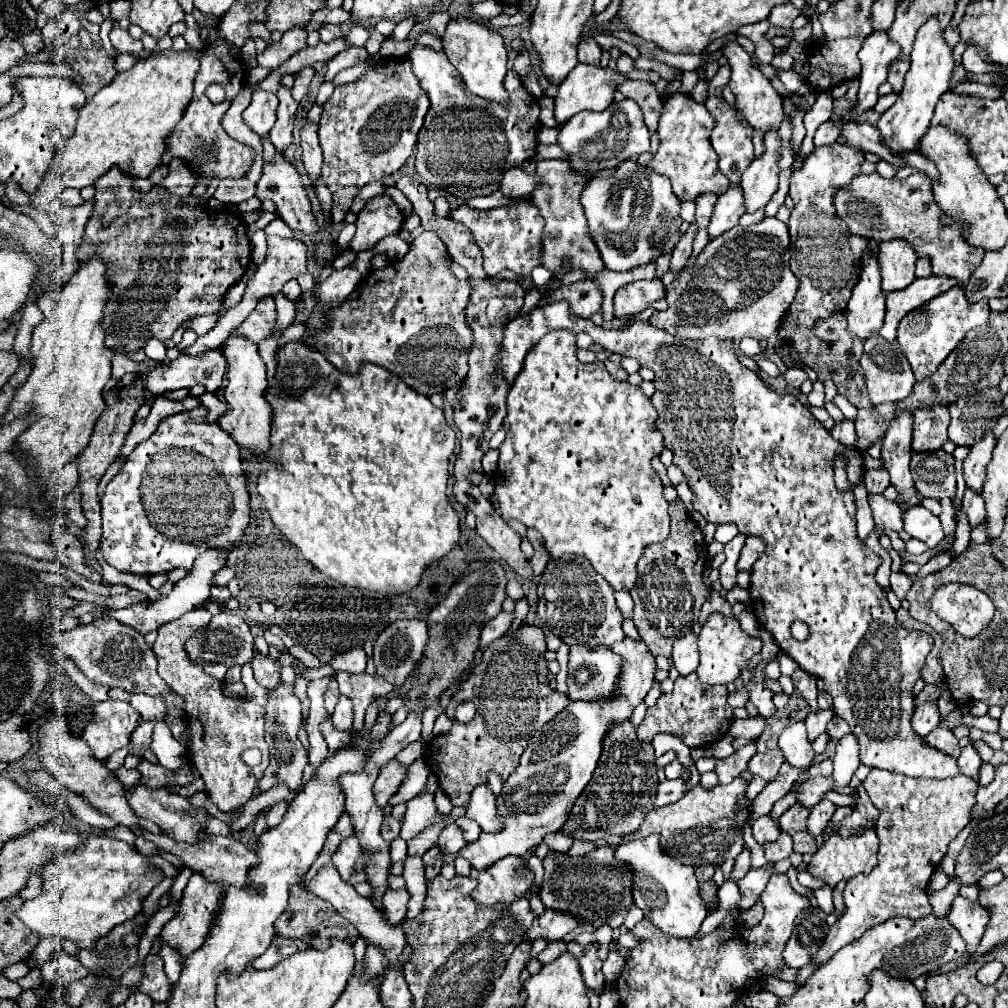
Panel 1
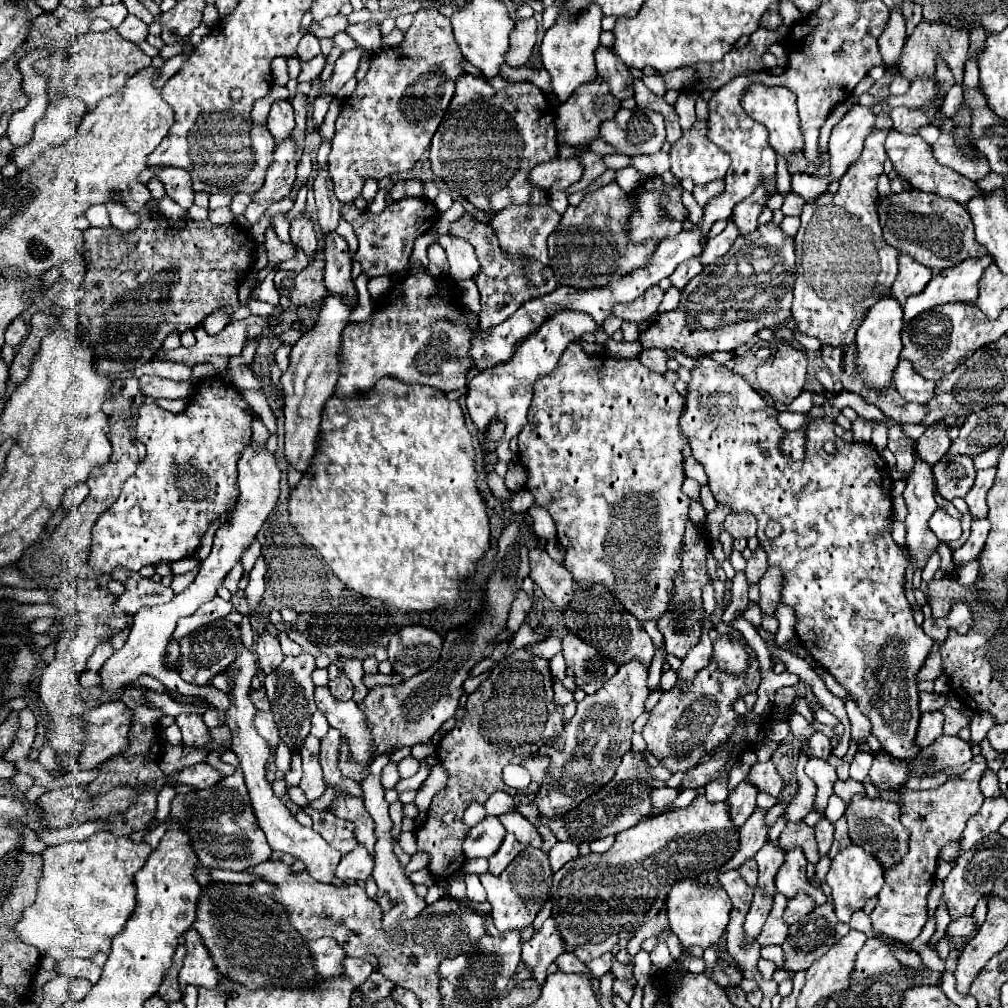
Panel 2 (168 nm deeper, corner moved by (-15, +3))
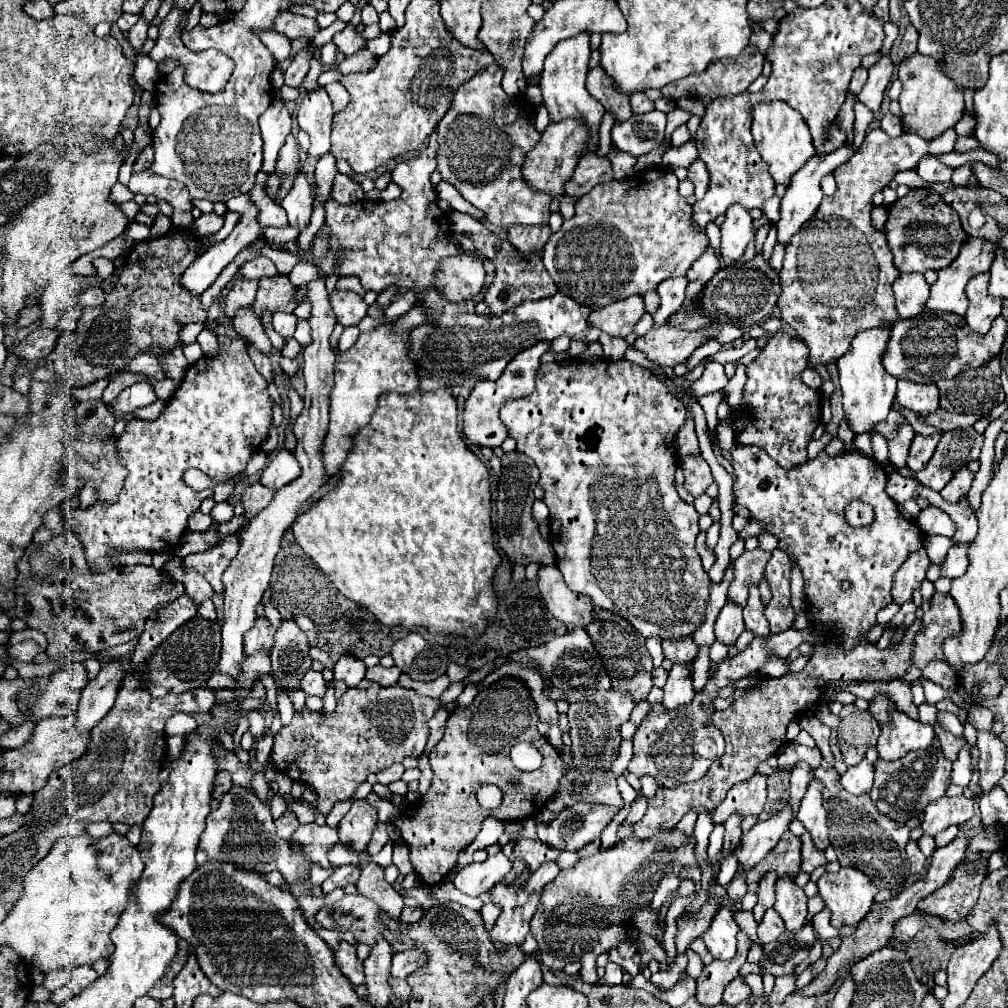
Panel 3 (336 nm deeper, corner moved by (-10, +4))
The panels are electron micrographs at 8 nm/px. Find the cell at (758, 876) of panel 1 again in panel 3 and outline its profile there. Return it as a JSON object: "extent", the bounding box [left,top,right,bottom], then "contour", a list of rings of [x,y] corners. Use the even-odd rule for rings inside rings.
{"extent":[698,931,750,1005],"contour":[[[744,931],[738,933],[738,953],[730,961],[712,961],[704,965],[704,971],[698,979],[698,1003],[702,1005],[720,1005],[724,987],[738,977],[738,969],[746,963],[746,955],[750,949],[750,939]]]}

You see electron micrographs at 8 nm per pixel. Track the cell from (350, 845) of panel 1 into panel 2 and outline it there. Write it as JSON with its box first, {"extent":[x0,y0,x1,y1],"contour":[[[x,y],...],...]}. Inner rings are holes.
{"extent":[337,844,373,880],"contour":[[[361,844],[353,848],[337,866],[337,878],[341,880],[367,880],[371,876],[373,858]]]}

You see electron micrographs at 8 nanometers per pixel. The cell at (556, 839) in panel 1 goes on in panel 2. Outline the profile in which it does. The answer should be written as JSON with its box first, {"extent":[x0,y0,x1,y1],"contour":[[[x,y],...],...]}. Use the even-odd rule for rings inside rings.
{"extent":[549,840,579,872],"contour":[[[563,840],[557,842],[551,850],[549,850],[549,860],[551,860],[551,868],[557,872],[565,862],[575,860],[579,856],[579,846],[571,844],[571,840]]]}

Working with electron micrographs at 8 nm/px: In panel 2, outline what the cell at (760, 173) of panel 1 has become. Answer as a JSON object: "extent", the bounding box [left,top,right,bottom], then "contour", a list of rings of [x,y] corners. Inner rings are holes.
{"extent":[733,184,773,234],"contour":[[[759,184],[759,188],[743,202],[739,202],[733,210],[733,220],[739,226],[741,234],[753,232],[757,228],[757,218],[767,206],[767,200],[773,196],[773,192],[767,192],[767,184]]]}

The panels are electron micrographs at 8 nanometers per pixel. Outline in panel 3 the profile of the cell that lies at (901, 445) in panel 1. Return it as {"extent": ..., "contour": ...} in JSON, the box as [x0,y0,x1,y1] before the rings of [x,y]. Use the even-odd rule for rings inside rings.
{"extent":[892,549,930,605],"contour":[[[926,549],[912,553],[906,563],[896,571],[894,575],[894,587],[892,587],[892,601],[896,605],[904,605],[912,599],[912,593],[922,585],[926,569],[930,565],[930,559],[926,555]]]}

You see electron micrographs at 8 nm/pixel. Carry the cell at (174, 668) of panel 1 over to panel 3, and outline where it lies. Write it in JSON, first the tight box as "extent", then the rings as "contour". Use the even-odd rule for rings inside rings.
{"extent":[184,567,214,603],"contour":[[[184,567],[184,573],[186,573],[186,577],[184,577],[186,593],[188,593],[196,603],[202,603],[202,601],[206,601],[206,599],[210,599],[210,597],[214,595],[210,583],[208,583],[198,571]]]}

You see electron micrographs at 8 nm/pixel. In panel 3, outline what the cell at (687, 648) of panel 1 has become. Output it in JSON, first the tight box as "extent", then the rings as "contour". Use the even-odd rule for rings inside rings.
{"extent":[662,663,694,711],"contour":[[[674,663],[672,671],[668,673],[668,681],[662,687],[662,691],[664,691],[662,707],[666,711],[678,709],[678,707],[690,703],[690,699],[694,697],[692,677],[690,677],[688,671],[690,671],[690,665],[686,665],[686,663]]]}

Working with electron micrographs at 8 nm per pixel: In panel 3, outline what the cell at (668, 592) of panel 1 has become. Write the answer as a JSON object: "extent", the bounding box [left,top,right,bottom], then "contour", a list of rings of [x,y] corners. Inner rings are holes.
{"extent":[662,637,698,663],"contour":[[[692,637],[676,641],[676,643],[664,641],[662,647],[664,647],[666,659],[670,659],[672,663],[692,663],[696,659],[696,655],[698,655],[698,649],[696,649]]]}

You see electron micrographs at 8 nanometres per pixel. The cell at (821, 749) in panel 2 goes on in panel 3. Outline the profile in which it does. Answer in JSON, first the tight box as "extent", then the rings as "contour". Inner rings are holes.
{"extent":[788,761,814,813],"contour":[[[804,761],[796,763],[794,769],[792,769],[792,777],[790,777],[790,799],[788,799],[788,805],[794,809],[794,813],[798,813],[802,795],[806,793],[808,783],[812,781],[812,775],[814,775],[814,769],[810,769]]]}

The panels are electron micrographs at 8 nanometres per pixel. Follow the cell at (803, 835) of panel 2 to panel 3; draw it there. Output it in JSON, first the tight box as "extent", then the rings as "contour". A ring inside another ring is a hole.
{"extent":[746,831,802,893],"contour":[[[786,831],[778,841],[778,845],[764,857],[764,861],[748,873],[748,879],[746,879],[748,891],[756,893],[760,879],[770,871],[776,873],[776,877],[788,875],[790,879],[794,879],[800,869],[800,847],[802,847],[800,839],[794,837],[790,831]]]}

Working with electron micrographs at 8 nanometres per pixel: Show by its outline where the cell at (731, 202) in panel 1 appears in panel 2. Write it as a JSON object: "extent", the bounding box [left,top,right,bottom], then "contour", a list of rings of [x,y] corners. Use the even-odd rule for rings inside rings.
{"extent":[701,218,739,266],"contour":[[[729,218],[725,230],[723,230],[719,236],[707,240],[707,244],[705,244],[705,248],[703,248],[703,254],[701,254],[703,266],[705,266],[705,264],[713,264],[719,256],[727,254],[727,250],[731,248],[731,244],[735,242],[737,236],[739,236],[739,228],[735,228],[735,220]]]}

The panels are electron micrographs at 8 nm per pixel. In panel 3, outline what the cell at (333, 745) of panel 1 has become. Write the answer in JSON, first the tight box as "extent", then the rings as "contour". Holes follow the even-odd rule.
{"extent":[300,671,326,697],"contour":[[[306,671],[306,675],[302,677],[300,681],[300,687],[304,693],[308,695],[318,695],[318,697],[324,697],[324,691],[326,691],[326,681],[322,677],[320,671]]]}

